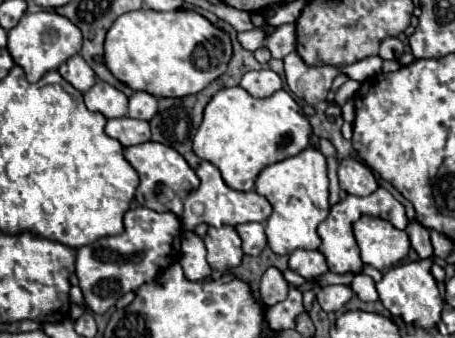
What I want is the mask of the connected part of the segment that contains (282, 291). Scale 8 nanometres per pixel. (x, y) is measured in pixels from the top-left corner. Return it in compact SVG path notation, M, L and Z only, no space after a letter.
M269 267L263 277L261 277L261 283L259 283L259 291L261 291L261 301L271 307L279 301L283 301L287 297L287 291L289 291L289 283L285 281L283 273L277 269L277 267Z

